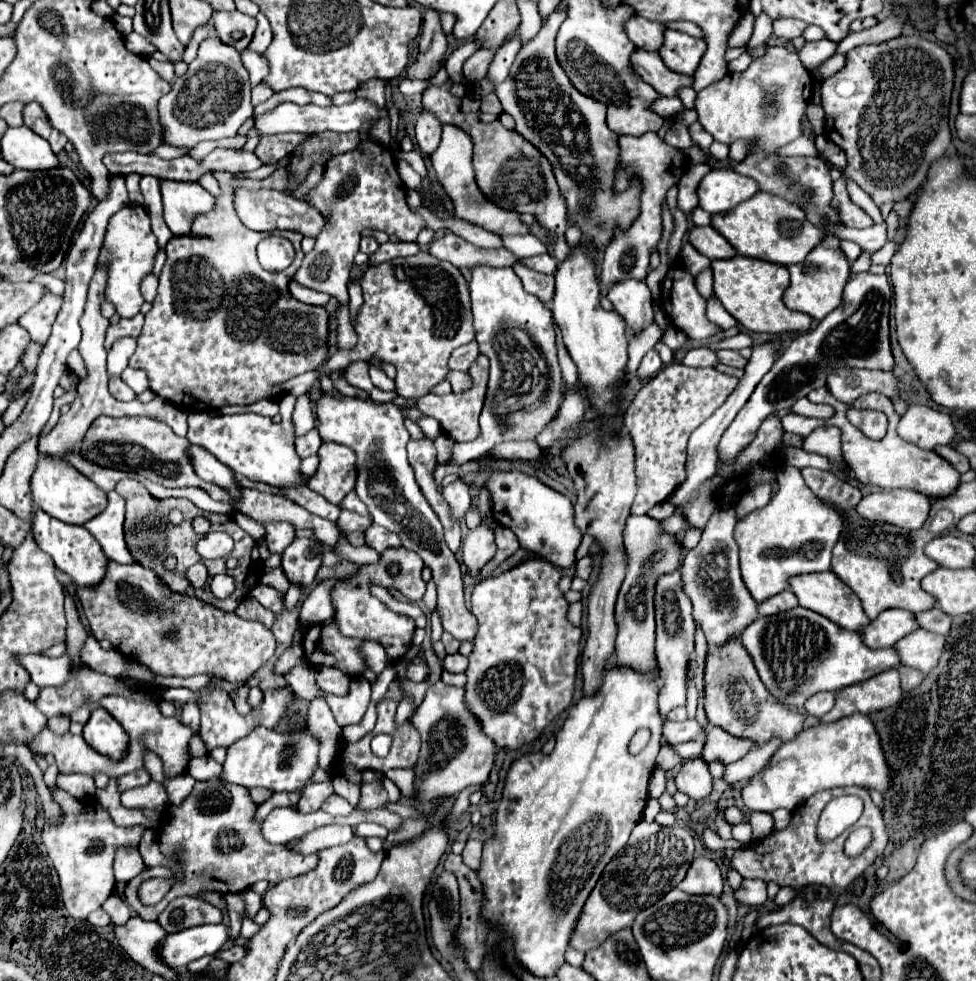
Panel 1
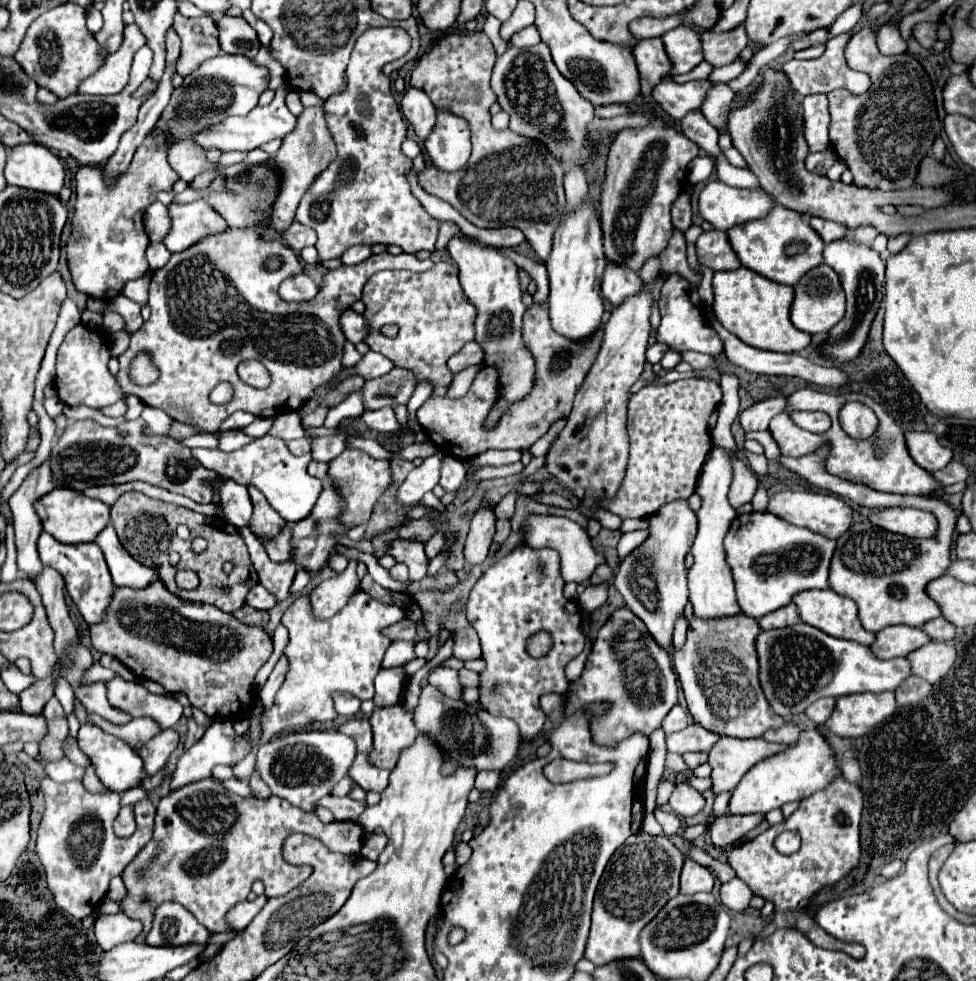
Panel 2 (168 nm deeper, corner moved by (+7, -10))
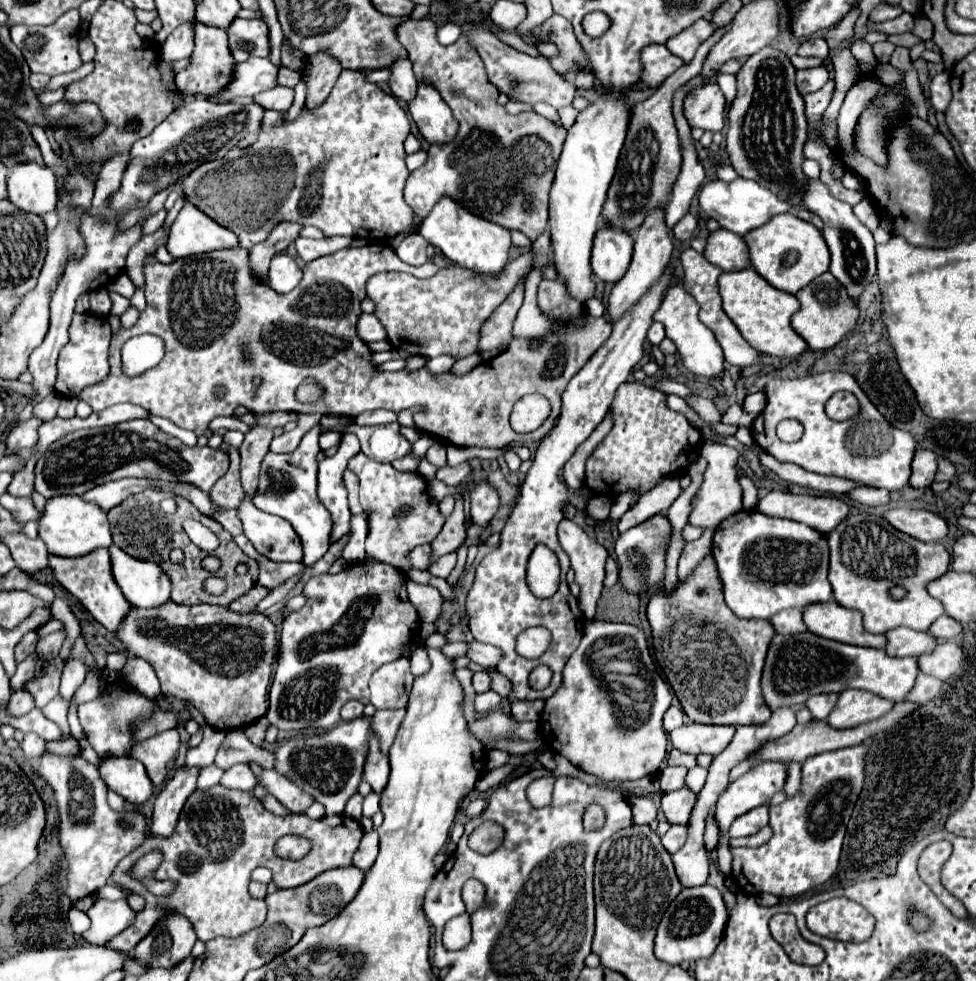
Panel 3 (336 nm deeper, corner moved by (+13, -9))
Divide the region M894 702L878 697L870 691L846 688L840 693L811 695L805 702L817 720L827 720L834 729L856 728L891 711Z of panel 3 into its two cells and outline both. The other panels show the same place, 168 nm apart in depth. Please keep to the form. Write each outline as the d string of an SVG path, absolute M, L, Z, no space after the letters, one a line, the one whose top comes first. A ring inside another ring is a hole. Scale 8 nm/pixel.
M846 688L839 693L835 709L828 715L827 722L834 729L856 728L891 711L894 702L878 697L870 691Z
M836 692L811 695L805 702L805 706L817 720L827 720L832 709L835 709L838 698L839 693Z

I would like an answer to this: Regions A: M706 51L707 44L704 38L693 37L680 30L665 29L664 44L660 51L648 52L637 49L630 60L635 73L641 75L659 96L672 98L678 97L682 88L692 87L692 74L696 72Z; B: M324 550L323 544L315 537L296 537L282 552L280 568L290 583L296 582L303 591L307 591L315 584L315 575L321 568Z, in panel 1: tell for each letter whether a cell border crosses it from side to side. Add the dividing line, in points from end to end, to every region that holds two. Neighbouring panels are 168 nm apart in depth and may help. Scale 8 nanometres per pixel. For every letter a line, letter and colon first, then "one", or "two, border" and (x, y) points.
A: two, border (659, 51), (658, 54), (670, 69), (691, 75)
B: one

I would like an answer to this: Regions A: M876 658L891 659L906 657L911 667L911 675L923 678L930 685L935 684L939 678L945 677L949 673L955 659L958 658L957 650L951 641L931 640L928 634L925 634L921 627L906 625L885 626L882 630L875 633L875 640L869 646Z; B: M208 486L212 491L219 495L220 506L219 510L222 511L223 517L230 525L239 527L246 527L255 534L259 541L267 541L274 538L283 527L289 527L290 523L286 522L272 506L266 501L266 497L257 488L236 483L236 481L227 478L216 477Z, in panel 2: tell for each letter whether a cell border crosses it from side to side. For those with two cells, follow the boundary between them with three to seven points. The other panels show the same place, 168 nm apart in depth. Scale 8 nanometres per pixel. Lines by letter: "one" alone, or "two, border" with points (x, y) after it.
A: two, border (931, 641), (908, 652), (904, 656)
B: two, border (247, 487), (248, 496), (252, 504), (248, 525)

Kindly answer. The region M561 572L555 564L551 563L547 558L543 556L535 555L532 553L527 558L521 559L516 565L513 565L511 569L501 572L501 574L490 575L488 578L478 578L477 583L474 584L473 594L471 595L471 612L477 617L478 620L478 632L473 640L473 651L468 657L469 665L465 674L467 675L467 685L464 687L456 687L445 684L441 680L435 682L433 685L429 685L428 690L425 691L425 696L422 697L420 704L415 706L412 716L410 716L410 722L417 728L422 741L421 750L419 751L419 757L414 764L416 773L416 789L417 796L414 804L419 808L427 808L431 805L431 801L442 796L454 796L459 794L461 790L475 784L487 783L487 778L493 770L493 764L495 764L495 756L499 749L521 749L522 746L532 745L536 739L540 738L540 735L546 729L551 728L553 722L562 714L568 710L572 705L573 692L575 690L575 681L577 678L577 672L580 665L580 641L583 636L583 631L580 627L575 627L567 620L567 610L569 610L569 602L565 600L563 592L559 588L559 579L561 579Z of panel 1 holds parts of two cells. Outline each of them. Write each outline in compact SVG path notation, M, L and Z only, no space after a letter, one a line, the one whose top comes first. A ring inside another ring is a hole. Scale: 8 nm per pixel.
M532 553L527 558L521 559L516 565L513 565L511 569L501 572L501 574L490 575L488 578L478 578L477 583L474 584L473 594L471 595L471 612L477 617L478 620L478 632L473 640L473 651L468 657L469 665L465 674L467 675L467 685L465 688L465 699L468 703L469 709L472 709L473 714L477 716L477 719L481 722L483 729L489 738L496 742L499 749L521 749L522 746L532 745L536 739L540 738L540 735L546 729L551 728L553 722L562 714L568 710L572 705L573 692L575 690L575 681L577 678L577 672L580 665L580 641L583 636L583 631L580 627L575 627L567 620L567 610L569 610L569 602L565 600L563 592L559 588L559 579L561 579L561 572L555 564L551 563L547 558L543 556L535 555Z
M441 680L429 685L409 720L419 731L422 741L414 764L417 789L414 804L417 807L427 808L436 798L454 796L467 786L487 783L499 747L469 709L464 687L447 685Z

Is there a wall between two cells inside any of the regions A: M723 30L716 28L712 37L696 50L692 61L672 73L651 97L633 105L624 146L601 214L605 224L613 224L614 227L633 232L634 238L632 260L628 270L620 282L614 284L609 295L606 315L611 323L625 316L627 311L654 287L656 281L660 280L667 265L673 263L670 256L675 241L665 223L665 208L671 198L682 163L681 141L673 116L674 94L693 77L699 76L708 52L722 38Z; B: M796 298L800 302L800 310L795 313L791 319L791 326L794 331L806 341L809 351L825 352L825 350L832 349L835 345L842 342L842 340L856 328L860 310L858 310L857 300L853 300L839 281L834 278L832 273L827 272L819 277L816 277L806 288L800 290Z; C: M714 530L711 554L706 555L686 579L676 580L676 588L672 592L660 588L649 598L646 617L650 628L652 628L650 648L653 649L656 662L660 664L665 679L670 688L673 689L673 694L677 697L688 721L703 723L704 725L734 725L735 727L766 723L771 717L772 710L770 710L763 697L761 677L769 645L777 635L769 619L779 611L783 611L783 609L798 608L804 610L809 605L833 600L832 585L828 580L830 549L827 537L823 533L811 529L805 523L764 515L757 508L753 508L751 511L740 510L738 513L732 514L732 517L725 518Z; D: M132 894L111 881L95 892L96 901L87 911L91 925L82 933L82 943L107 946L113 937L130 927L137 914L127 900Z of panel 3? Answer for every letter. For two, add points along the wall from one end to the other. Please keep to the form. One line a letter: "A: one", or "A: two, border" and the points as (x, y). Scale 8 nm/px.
A: two, border (664, 208), (657, 207), (642, 221), (634, 232)
B: one
C: two, border (711, 553), (718, 578), (721, 582), (722, 598), (725, 604), (740, 617), (768, 620)
D: two, border (96, 898), (111, 900), (126, 899)

